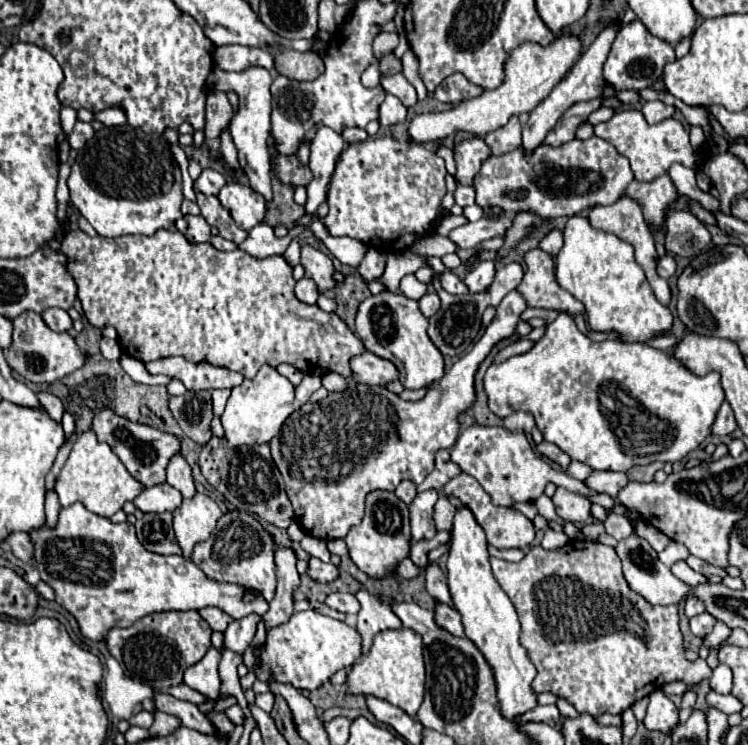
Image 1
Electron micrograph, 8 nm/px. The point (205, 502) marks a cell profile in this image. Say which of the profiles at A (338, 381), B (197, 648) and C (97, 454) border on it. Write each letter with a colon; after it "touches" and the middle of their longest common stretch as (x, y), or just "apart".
A: apart
B: apart
C: apart

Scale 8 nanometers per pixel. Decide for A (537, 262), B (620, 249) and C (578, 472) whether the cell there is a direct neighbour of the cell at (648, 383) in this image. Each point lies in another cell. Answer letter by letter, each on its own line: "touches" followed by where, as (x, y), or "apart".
A: touches (567, 314)
B: touches (631, 341)
C: touches (584, 463)

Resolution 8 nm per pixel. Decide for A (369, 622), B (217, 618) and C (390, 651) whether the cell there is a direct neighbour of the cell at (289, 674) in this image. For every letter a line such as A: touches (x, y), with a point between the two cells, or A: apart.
A: touches (361, 640)
B: apart
C: touches (354, 662)

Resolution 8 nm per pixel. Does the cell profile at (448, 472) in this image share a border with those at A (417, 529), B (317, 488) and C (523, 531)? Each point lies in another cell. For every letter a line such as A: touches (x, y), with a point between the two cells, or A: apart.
A: touches (429, 489)
B: touches (434, 464)
C: touches (449, 481)

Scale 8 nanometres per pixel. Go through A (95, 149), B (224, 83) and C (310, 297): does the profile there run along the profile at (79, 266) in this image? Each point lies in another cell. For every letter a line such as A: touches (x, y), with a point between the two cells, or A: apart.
A: touches (133, 234)
B: apart
C: touches (298, 297)

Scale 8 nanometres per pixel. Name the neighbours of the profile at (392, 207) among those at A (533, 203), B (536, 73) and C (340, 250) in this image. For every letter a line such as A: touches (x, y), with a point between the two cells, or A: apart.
A: apart
B: touches (417, 141)
C: touches (341, 236)

